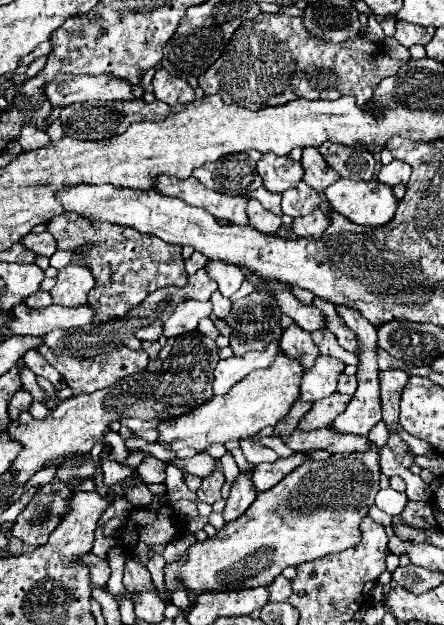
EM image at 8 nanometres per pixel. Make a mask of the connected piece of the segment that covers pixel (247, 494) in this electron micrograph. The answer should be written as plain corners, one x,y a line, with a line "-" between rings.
240,473
240,477
238,477
238,481
234,483
234,487
232,487
232,491
230,491
230,497
228,497
228,501
226,501
226,509
224,509
224,513
222,513
224,521
230,523
230,521
238,519
238,517
250,507
250,503
252,503
254,499
256,499
256,493
254,493
254,489
252,489
250,479
248,479
244,473

